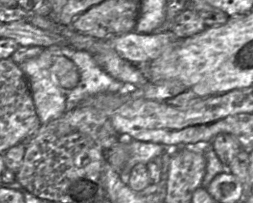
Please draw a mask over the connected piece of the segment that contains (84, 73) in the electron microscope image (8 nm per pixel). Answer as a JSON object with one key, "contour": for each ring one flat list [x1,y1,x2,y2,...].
{"contour":[[69,45,49,48,55,48,56,55,70,59,79,72,77,86,66,91,66,111,78,107,89,96,104,92,117,93,125,88,123,83,110,76,98,65,91,53]]}

